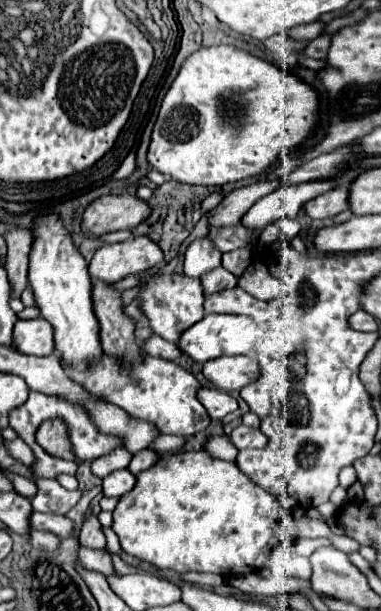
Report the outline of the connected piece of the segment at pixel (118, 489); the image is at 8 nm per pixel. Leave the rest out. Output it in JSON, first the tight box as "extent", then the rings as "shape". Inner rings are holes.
{"extent":[103,469,135,497],"shape":[[[119,469],[111,473],[107,479],[103,479],[103,495],[105,497],[123,497],[129,493],[135,485],[135,475],[129,473],[129,469]]]}

